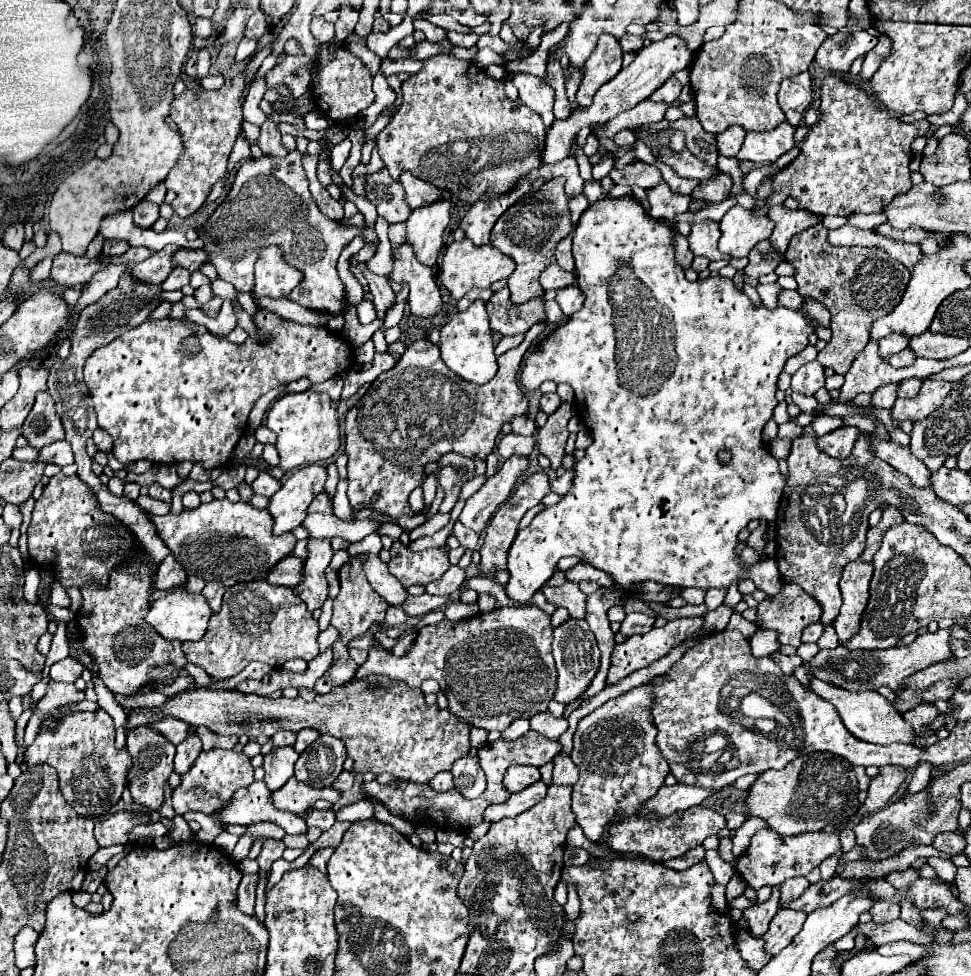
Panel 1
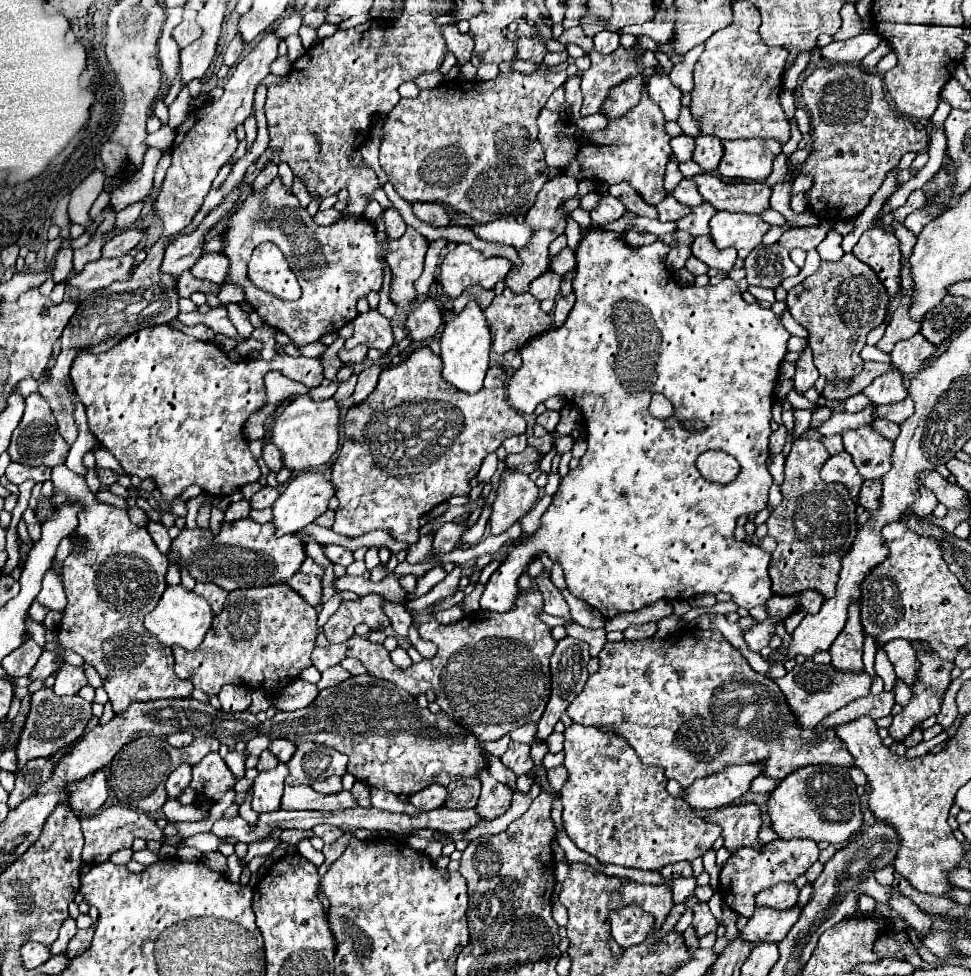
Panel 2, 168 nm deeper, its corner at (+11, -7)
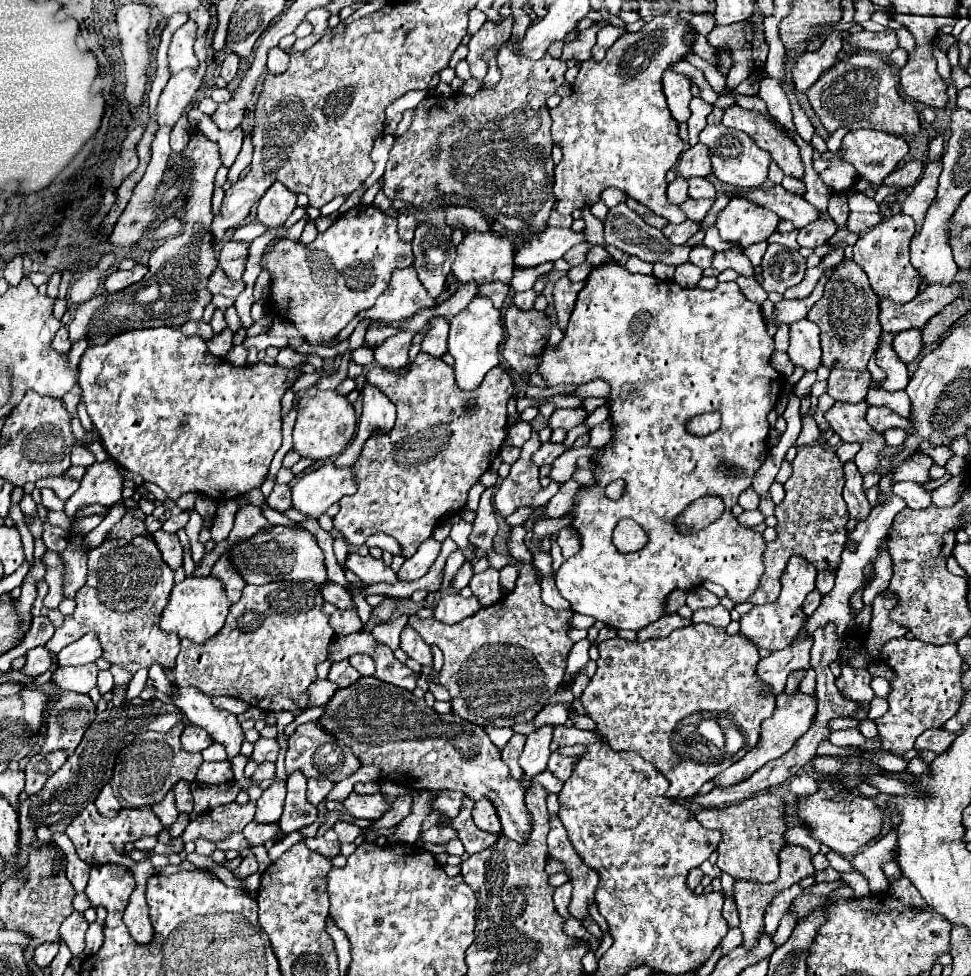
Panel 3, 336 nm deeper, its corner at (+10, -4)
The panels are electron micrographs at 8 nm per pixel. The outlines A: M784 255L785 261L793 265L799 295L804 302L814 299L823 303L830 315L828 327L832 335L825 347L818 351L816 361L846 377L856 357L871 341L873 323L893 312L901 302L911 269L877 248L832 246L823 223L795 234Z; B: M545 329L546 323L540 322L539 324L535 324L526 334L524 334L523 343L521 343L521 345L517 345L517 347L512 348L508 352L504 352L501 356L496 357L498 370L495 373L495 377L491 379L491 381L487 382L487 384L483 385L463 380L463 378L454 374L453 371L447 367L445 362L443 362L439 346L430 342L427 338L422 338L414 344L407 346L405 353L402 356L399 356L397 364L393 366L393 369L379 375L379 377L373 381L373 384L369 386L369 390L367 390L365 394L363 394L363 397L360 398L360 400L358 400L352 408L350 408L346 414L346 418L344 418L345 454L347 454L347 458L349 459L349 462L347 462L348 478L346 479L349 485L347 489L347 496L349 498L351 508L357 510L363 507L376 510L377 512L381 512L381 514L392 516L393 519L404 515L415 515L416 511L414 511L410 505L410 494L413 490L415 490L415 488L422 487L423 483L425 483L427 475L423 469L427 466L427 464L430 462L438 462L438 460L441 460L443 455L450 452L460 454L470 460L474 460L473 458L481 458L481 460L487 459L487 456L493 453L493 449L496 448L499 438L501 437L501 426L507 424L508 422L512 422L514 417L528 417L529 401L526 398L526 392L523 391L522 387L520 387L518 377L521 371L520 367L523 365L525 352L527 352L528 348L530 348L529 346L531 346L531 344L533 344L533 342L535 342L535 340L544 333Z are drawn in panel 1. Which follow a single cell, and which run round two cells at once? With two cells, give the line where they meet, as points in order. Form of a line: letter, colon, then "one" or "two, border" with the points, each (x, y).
A: one
B: one

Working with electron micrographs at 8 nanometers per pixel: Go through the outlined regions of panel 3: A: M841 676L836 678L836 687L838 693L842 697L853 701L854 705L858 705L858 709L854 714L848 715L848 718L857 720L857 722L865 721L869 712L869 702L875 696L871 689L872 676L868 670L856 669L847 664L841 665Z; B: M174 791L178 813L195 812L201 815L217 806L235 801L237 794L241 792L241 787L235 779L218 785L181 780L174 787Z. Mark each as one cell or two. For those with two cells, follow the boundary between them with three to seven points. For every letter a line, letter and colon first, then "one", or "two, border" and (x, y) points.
A: one
B: two, border (190, 783), (189, 788), (193, 800), (193, 811)

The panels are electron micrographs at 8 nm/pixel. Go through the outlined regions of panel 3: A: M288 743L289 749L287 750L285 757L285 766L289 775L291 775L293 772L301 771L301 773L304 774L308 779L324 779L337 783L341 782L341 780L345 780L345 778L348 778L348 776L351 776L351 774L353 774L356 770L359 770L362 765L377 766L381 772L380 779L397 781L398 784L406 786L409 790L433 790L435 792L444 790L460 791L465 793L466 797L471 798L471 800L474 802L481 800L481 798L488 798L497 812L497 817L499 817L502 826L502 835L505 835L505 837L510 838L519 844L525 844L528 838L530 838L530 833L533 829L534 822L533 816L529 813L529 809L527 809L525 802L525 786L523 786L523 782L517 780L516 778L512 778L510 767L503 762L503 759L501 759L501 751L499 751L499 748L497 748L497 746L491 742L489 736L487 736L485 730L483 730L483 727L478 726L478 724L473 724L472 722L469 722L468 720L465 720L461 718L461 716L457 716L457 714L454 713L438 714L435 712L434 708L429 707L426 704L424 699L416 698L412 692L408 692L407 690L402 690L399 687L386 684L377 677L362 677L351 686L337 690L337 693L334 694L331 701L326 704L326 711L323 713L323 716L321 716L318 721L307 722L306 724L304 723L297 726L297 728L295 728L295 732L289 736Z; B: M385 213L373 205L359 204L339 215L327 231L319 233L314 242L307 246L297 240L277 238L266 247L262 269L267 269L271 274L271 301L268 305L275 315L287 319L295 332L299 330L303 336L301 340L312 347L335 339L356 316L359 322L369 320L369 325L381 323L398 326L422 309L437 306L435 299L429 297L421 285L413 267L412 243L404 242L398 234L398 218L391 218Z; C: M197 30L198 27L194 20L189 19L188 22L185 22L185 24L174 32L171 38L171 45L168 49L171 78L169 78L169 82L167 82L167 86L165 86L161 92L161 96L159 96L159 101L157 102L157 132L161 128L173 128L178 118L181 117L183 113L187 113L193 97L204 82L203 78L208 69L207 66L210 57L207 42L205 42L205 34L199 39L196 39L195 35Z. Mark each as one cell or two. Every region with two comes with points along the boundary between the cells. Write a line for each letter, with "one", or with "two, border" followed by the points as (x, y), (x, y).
A: two, border (318, 720), (323, 728), (337, 740), (344, 743), (362, 764)
B: two, border (412, 265), (396, 269), (383, 292), (367, 309), (361, 309), (355, 315)
C: two, border (196, 39), (193, 53), (199, 62), (198, 67), (195, 70), (183, 68), (171, 76)

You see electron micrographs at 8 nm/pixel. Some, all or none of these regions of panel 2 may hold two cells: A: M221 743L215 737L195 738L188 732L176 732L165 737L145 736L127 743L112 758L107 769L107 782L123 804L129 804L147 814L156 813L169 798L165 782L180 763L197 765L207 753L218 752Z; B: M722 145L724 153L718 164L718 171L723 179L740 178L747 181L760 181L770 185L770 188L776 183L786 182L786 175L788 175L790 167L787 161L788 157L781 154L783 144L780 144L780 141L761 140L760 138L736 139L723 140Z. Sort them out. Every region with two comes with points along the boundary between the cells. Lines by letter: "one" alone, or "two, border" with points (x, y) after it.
A: two, border (165, 737), (170, 744), (177, 747), (185, 746), (194, 737)
B: two, border (780, 153), (772, 162), (772, 169), (765, 181)

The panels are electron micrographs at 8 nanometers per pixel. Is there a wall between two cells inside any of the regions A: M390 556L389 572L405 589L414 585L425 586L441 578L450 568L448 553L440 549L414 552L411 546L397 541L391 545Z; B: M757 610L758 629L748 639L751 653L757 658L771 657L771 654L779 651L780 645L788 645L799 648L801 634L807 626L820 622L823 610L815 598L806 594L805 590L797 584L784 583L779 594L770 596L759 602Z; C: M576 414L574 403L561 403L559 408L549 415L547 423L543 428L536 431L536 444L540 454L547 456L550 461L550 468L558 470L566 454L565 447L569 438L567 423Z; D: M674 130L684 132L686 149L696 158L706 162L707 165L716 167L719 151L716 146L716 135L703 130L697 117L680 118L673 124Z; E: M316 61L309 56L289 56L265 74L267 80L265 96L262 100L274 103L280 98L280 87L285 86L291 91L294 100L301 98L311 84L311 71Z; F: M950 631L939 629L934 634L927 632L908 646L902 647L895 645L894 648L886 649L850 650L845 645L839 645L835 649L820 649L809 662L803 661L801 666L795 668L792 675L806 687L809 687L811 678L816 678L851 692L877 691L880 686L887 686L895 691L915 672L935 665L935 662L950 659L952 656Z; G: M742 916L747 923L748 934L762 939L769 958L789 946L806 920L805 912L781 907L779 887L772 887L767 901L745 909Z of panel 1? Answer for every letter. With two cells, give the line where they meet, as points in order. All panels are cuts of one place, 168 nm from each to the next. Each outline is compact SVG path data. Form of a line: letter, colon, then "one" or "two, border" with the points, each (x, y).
A: one
B: two, border (758, 627), (772, 629), (777, 634), (780, 644)
C: one
D: one
E: one
F: one
G: two, border (780, 905), (768, 923), (768, 928), (762, 938)

